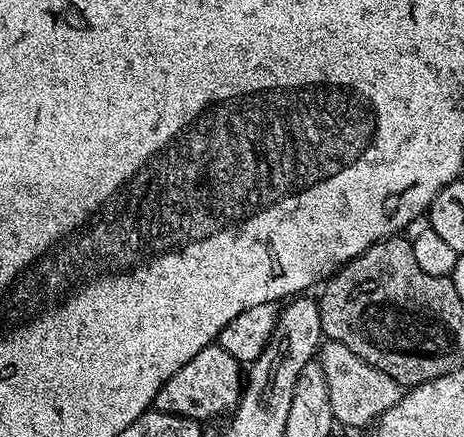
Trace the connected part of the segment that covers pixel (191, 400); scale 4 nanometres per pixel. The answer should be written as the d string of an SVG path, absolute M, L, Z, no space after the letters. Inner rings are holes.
M215 344L196 352L196 356L192 356L192 360L188 360L188 364L176 372L176 376L166 381L164 388L160 388L154 398L153 409L195 420L214 420L212 418L217 414L229 415L238 405L243 385L243 367L235 358L228 356L222 346Z

